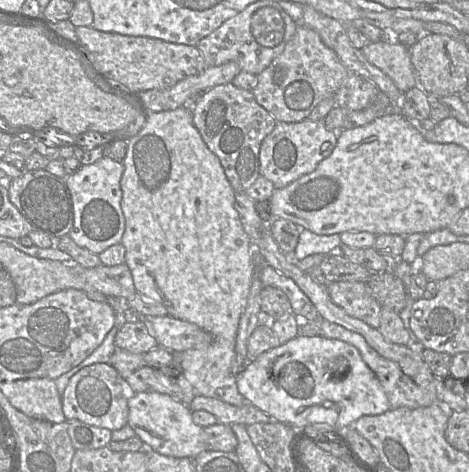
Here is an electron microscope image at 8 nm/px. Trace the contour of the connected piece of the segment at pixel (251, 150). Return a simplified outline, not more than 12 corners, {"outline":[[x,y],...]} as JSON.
{"outline":[[232,82],[194,101],[195,127],[235,193],[260,176],[277,121]]}

